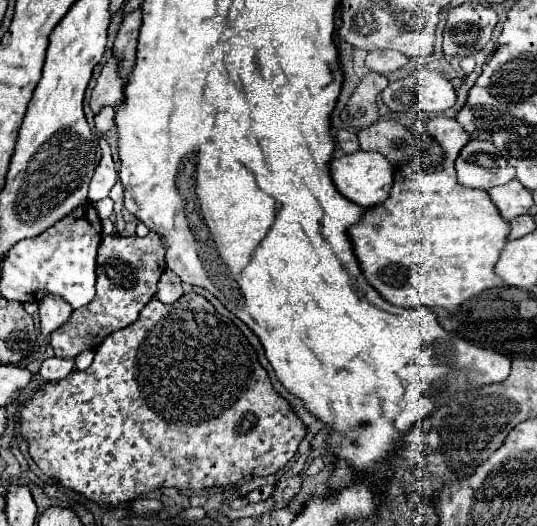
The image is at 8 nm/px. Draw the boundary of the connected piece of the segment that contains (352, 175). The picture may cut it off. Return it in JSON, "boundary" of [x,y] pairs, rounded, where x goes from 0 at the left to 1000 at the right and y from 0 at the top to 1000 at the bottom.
{"boundary":[[[665,285],[657,293],[639,293],[616,304],[616,342],[628,365],[642,373],[650,384],[676,395],[698,392],[702,384],[713,384],[713,376],[721,376],[728,361],[728,331],[732,331],[732,316],[706,289]]]}

